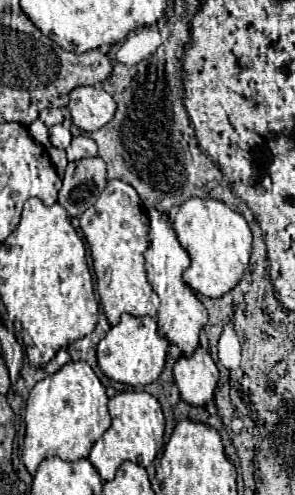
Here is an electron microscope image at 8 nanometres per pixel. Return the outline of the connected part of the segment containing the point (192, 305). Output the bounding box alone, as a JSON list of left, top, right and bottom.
[145,212,207,356]

